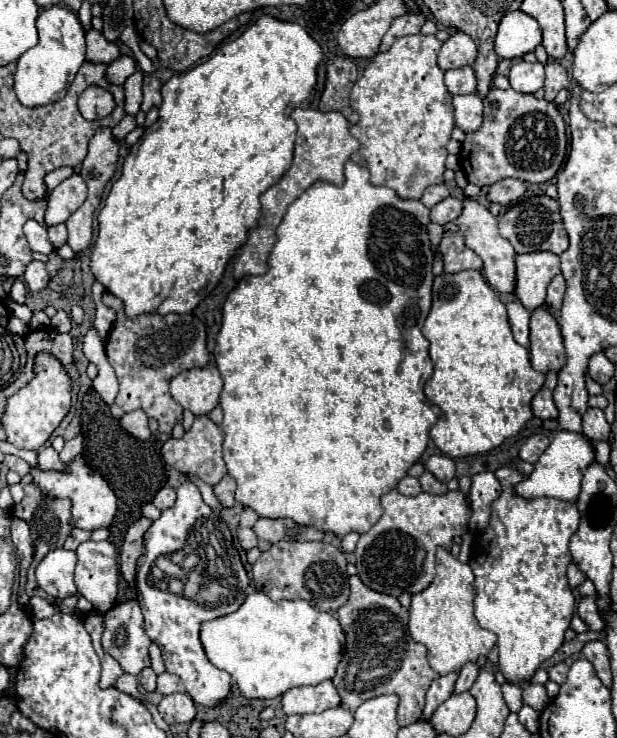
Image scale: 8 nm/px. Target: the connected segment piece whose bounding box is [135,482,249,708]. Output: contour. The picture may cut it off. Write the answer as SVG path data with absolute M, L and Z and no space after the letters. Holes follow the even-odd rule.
M185 482L177 488L175 506L161 512L161 516L145 532L145 554L137 568L139 570L135 584L137 584L137 596L143 602L141 610L145 616L145 632L151 638L151 642L155 642L161 648L167 672L179 674L179 678L185 684L185 692L193 698L193 702L207 708L215 708L229 696L231 674L215 668L207 660L207 654L199 640L199 628L203 622L227 616L243 604L247 596L245 590L249 586L249 576L233 544L233 536L227 524L219 518L217 512L213 512L203 502L201 492L193 482ZM187 544L197 548L201 554L201 564L195 568L195 572L203 576L203 582L197 584L197 598L185 598L181 594L173 594L167 588L163 588L159 580L151 578L151 566L157 556L185 550ZM207 546L209 552L215 552L215 562L207 558Z

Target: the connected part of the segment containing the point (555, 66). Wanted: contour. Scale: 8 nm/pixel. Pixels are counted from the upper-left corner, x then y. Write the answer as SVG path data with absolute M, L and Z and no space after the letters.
M547 62L545 64L545 100L547 102L553 102L553 98L557 96L559 90L567 88L569 84L569 76L567 76L567 70L559 64L559 62Z

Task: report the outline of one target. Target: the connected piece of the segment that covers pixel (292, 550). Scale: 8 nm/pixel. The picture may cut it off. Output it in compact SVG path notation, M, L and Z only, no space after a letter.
M281 540L269 550L261 552L253 564L253 582L257 590L271 596L271 600L305 600L321 612L337 612L349 598L349 580L345 574L347 560L335 546L323 542Z

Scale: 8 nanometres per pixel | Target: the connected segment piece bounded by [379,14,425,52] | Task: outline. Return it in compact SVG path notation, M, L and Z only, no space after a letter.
M405 14L405 16L395 18L391 28L387 30L387 34L381 40L379 52L387 52L397 38L403 38L403 36L409 36L409 34L417 34L421 30L423 22L425 22L425 18L421 14Z

